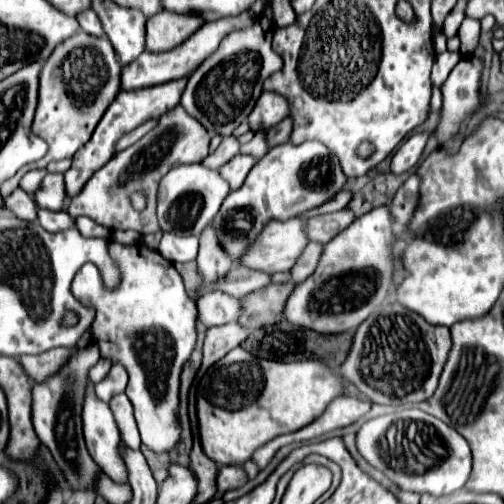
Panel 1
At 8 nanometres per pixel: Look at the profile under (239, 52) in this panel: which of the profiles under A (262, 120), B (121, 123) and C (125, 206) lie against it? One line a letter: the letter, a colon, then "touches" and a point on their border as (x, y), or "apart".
A: touches (253, 106)
B: touches (184, 90)
C: touches (196, 119)

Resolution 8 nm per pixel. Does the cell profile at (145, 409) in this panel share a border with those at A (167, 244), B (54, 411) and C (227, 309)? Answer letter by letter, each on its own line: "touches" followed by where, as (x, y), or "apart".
A: touches (166, 258)
B: touches (98, 348)
C: touches (196, 310)

